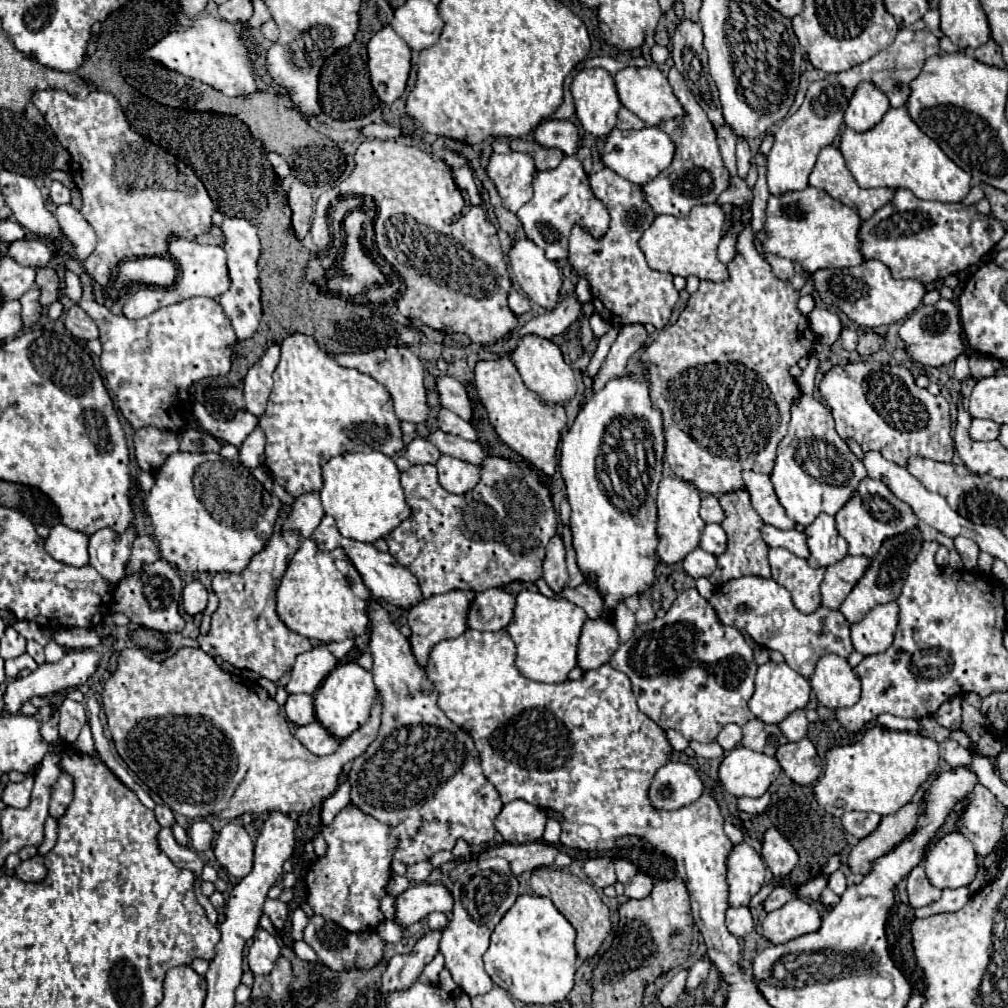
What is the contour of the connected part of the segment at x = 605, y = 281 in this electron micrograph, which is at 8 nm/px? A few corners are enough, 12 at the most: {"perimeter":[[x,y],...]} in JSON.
{"perimeter":[[590,175],[610,211],[596,241],[570,235],[570,267],[610,325],[662,329],[678,301],[672,273],[648,267],[654,223],[642,187]]}

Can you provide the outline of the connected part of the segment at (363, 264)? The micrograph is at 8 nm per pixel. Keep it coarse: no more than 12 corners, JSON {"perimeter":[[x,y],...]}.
{"perimeter":[[362,209],[344,219],[346,243],[326,287],[354,297],[386,277],[360,243]]}

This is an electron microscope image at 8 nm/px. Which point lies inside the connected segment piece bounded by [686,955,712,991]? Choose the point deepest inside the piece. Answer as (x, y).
(699, 971)

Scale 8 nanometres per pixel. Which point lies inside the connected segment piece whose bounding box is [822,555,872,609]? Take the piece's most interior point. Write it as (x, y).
(840, 579)

